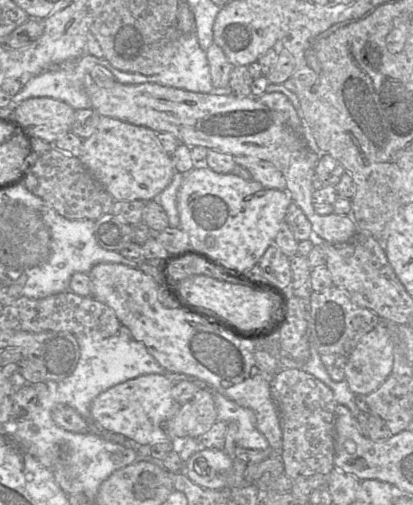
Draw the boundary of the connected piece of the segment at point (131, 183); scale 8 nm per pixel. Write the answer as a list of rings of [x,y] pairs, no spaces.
[[[101,116],[91,136],[83,140],[80,160],[95,180],[117,201],[157,199],[176,171],[154,130],[116,118]]]

